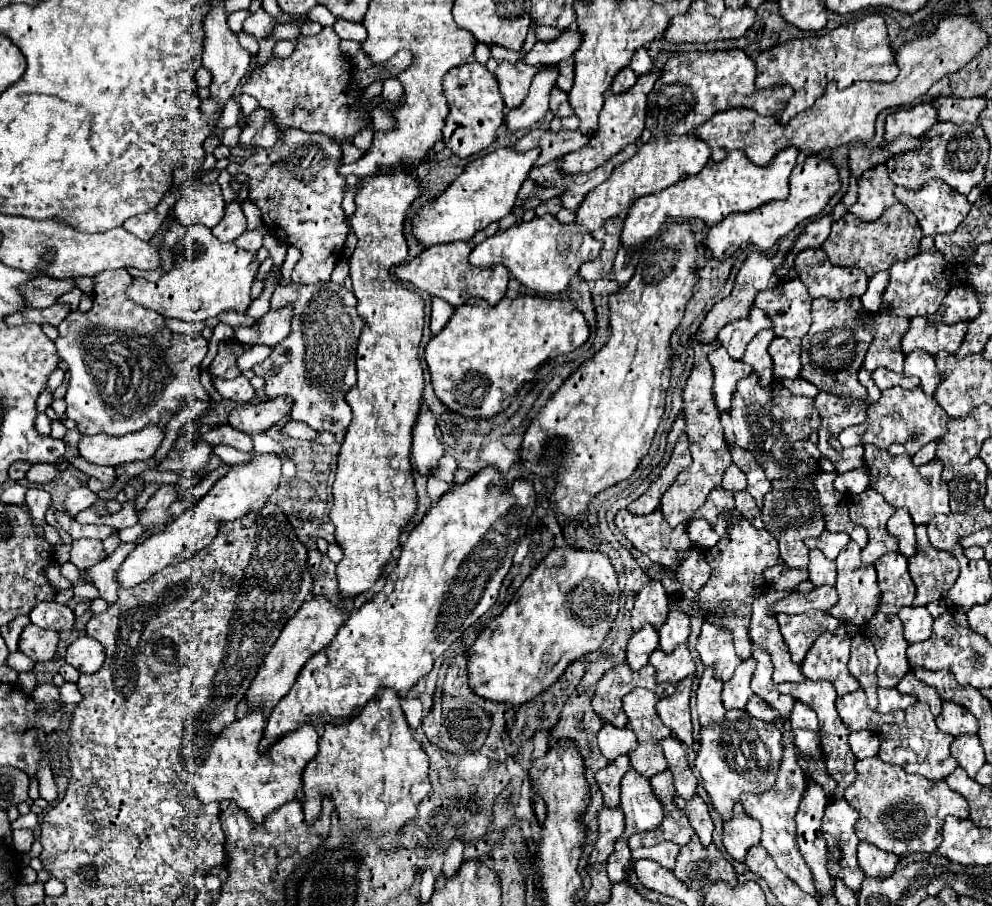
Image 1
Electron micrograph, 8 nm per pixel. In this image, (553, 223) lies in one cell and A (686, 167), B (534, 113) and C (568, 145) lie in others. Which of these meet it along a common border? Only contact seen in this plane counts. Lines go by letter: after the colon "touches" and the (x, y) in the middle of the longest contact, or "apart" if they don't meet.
A: touches (583, 226)
B: apart
C: apart

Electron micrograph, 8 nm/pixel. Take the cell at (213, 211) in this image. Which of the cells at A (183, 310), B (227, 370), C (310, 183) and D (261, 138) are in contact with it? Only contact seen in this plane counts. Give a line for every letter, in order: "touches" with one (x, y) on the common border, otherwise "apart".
A: touches (199, 223)
B: apart
C: apart
D: apart

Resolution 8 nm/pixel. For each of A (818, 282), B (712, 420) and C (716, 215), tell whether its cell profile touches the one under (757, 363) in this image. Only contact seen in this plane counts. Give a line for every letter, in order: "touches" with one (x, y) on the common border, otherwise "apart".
A: apart
B: apart
C: apart

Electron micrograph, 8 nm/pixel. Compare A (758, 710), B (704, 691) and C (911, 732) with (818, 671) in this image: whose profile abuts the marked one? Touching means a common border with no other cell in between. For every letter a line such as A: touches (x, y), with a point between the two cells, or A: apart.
A: apart
B: apart
C: apart

